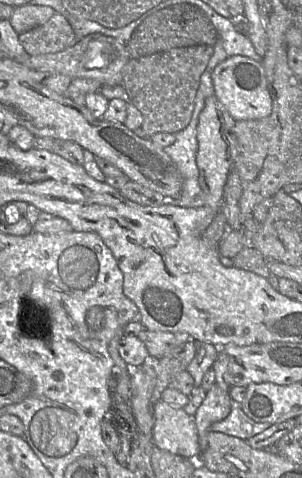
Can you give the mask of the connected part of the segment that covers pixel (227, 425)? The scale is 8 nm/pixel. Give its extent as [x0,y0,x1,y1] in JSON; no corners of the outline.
[210,405,269,440]

